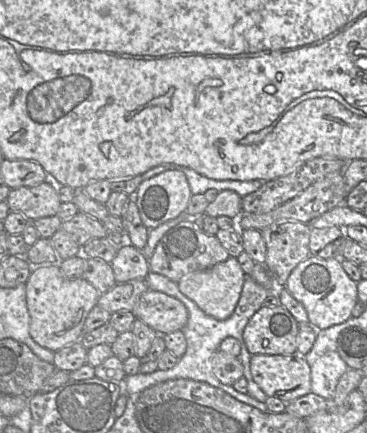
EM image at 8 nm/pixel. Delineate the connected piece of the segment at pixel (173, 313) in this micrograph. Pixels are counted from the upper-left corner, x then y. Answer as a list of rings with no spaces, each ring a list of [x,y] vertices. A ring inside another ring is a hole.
[[[151,289],[140,296],[131,312],[158,335],[182,330],[188,321],[188,310],[180,300]]]

